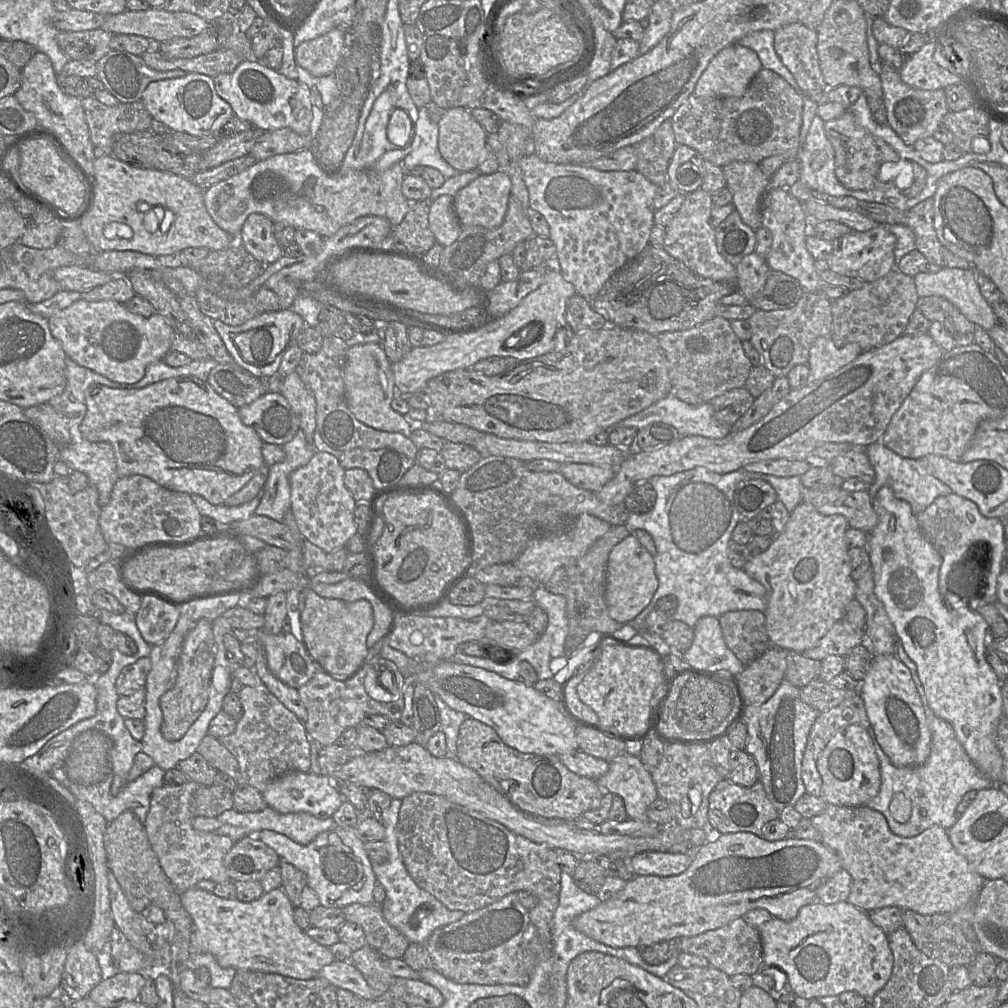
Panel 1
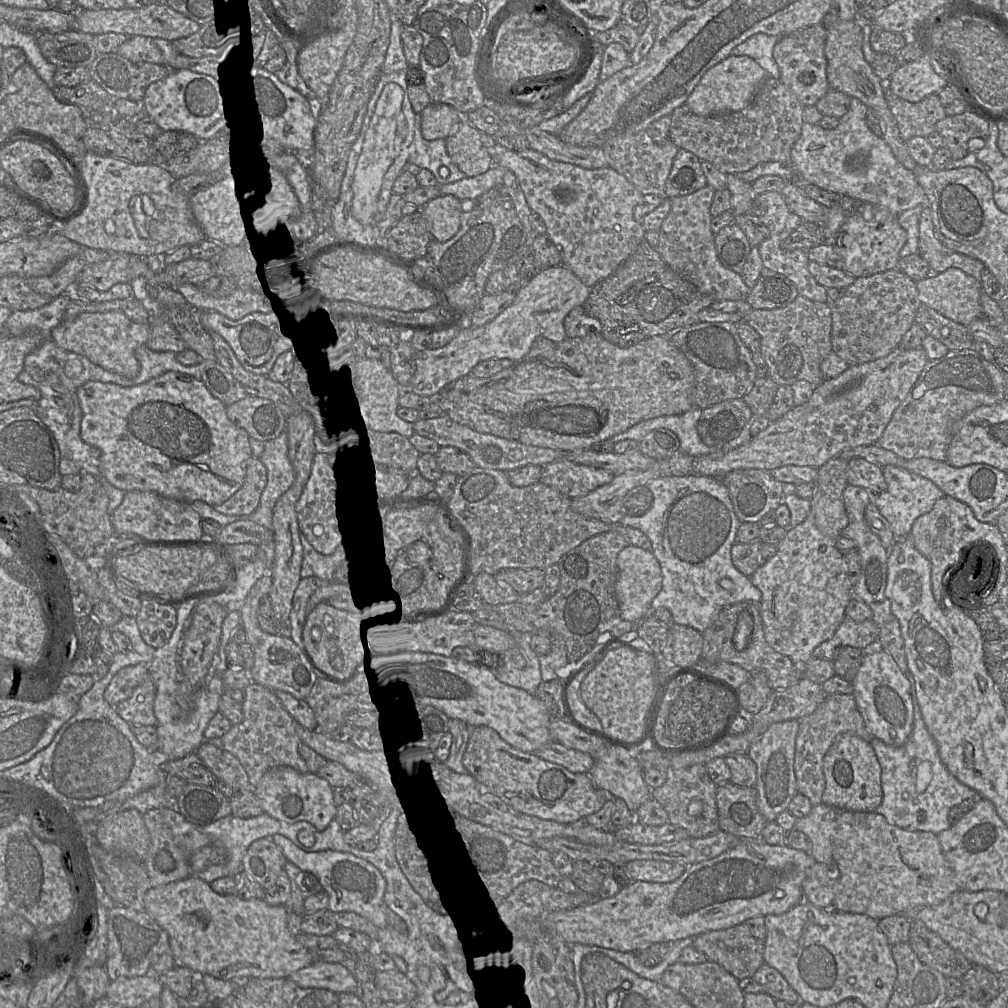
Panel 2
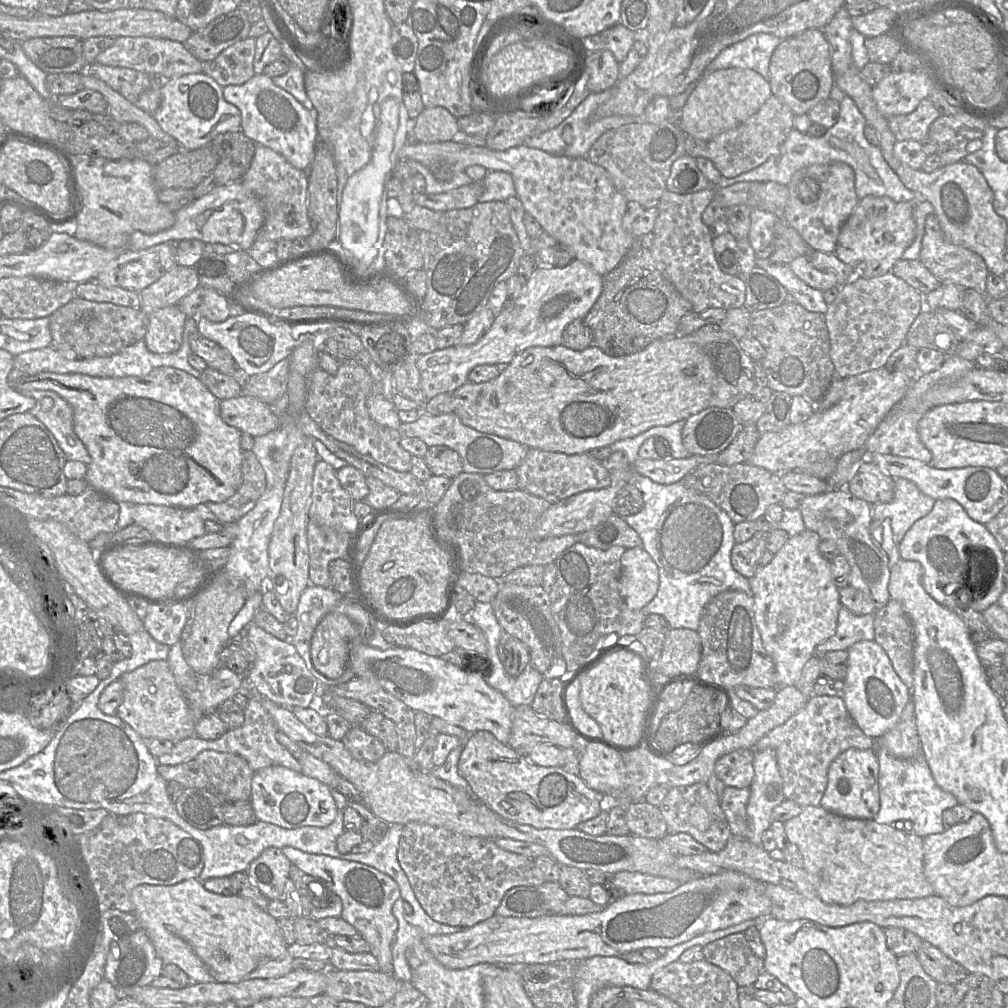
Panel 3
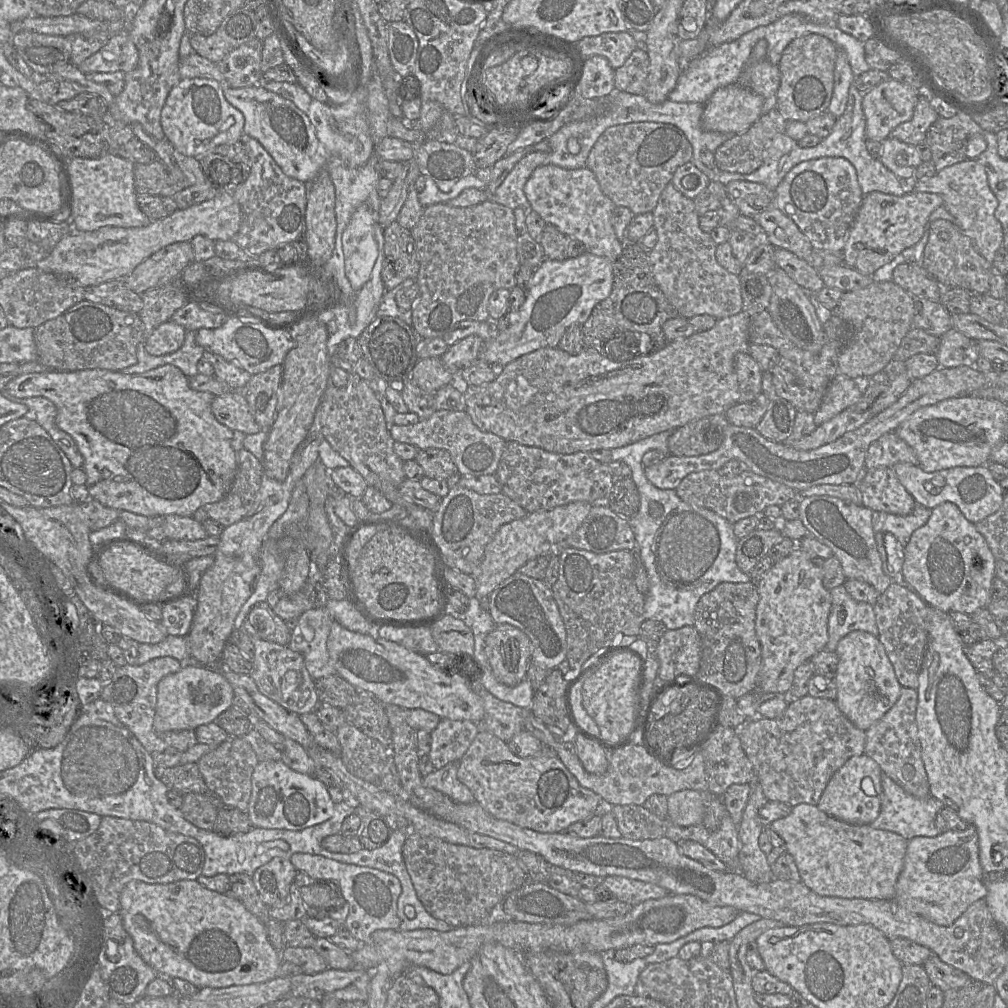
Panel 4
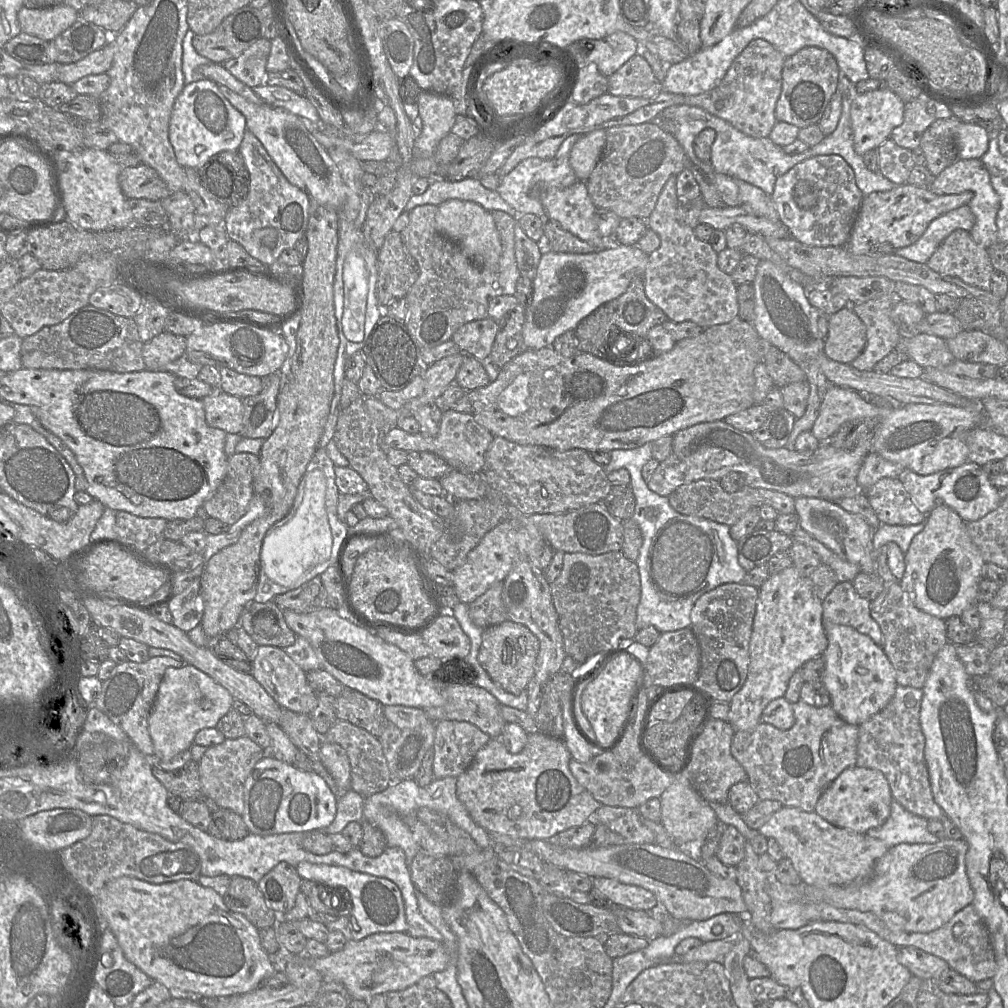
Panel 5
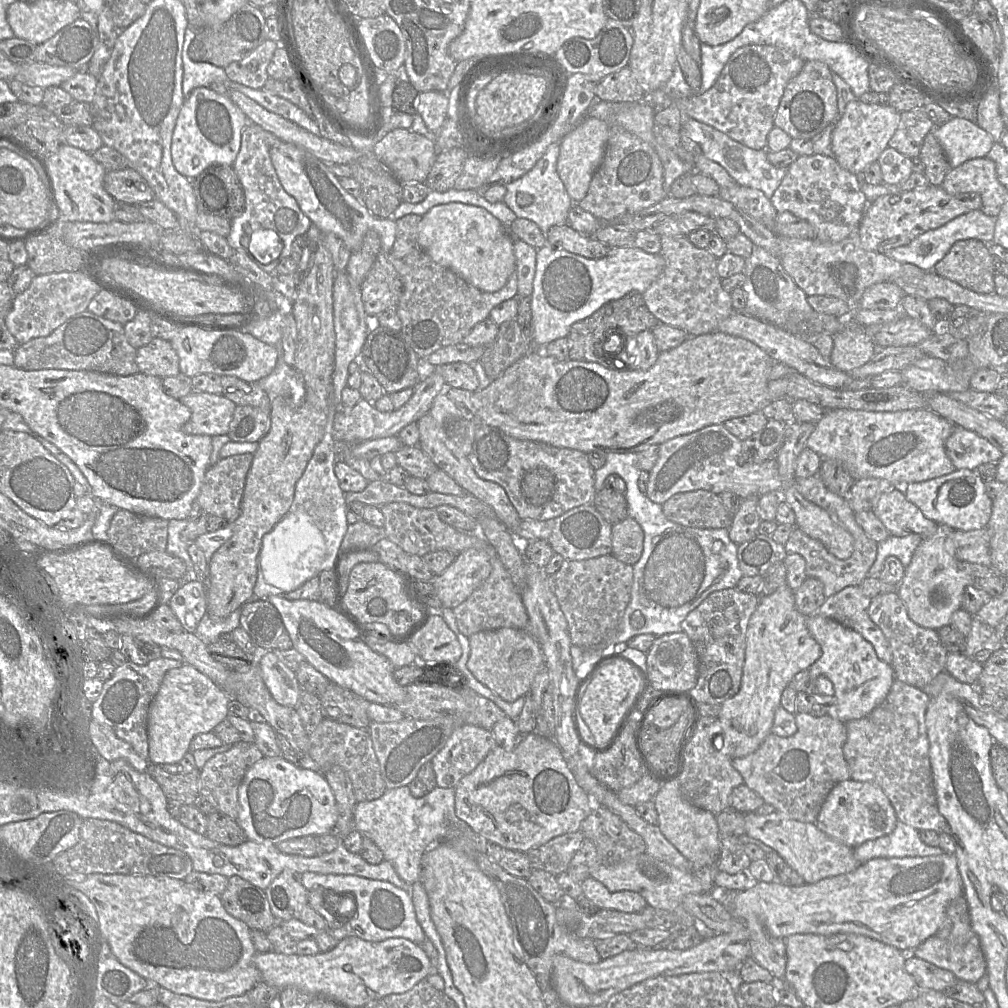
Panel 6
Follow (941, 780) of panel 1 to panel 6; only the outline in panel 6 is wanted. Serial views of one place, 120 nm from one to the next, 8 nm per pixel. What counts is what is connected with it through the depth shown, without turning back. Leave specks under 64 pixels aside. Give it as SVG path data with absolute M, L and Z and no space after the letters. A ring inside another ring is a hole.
M900 821L892 833L868 840L854 848L854 857L861 864L873 858L932 856L942 853L940 847L923 843L919 830Z

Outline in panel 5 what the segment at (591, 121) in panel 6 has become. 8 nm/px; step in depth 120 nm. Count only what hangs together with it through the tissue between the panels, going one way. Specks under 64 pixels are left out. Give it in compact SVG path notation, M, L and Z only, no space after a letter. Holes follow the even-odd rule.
M596 129L585 135L572 147L569 163L579 181L587 181L606 144L606 129Z

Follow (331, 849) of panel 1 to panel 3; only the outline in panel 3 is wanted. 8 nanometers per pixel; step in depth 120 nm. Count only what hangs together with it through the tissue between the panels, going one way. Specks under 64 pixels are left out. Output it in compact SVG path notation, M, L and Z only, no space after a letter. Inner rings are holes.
M289 846L281 850L293 865L314 877L331 894L341 899L341 918L355 927L358 934L370 945L370 953L377 958L380 972L392 973L392 945L398 929L392 906L400 897L397 882L387 874L359 862L310 854Z

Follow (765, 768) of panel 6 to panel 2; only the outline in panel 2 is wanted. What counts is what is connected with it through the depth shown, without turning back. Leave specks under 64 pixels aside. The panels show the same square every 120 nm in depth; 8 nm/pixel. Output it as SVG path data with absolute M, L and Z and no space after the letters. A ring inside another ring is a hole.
M853 694L828 695L813 713L799 718L798 722L794 758L797 790L798 793L805 795L813 806L816 806L822 803L825 790L824 756L836 737L843 733L853 733L870 743L874 736L867 730Z

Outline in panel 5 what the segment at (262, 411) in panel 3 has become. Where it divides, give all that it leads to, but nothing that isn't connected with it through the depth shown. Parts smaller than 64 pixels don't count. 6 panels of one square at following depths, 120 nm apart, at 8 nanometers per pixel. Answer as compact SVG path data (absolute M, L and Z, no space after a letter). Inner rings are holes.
M217 390L202 399L206 422L209 426L230 434L240 434L243 427L242 399Z

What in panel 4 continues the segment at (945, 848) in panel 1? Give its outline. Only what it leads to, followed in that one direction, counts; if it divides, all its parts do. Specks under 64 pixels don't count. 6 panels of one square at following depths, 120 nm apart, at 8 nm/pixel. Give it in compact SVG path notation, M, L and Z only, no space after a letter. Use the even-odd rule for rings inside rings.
M801 803L796 806L793 806L793 809L789 815L771 822L769 826L766 826L766 828L767 827L777 832L784 839L786 843L787 852L790 853L795 860L799 874L801 876L801 881L815 893L821 896L835 896L841 898L864 898L864 899L894 898L896 882L904 866L904 858L908 844L908 840L902 837L901 835L887 830L875 829L871 827L871 825L869 824L851 824L844 822L820 810L817 805L810 805L806 803Z

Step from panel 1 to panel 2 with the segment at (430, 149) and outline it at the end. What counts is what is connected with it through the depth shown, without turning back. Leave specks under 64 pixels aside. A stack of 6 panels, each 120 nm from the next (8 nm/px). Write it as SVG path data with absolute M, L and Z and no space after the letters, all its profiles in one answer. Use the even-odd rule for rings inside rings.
M421 113L415 116L414 138L409 146L408 162L431 171L438 185L450 184L467 177L453 163L445 139L424 139L421 133Z

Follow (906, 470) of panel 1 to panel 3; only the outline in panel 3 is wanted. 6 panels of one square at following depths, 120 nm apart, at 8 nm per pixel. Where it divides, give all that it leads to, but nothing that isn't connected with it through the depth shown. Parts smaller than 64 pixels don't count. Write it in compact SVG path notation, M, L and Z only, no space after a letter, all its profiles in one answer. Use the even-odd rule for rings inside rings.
M897 478L894 479L894 497L892 501L872 505L872 521L883 522L888 519L891 524L894 542L898 545L911 526L932 511L935 501L934 498L921 492L913 482L904 478Z

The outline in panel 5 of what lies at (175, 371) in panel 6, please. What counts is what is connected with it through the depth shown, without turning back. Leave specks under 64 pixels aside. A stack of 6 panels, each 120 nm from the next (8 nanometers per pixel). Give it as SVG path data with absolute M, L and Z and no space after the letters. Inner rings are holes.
M161 332L143 345L142 356L146 366L145 370L161 370L165 365L181 357L186 347L186 337Z

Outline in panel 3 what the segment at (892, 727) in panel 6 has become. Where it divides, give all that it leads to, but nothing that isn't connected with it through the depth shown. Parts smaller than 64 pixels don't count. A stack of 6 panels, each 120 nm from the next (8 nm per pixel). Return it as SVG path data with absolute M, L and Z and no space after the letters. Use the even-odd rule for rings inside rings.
M913 699L907 702L898 723L876 739L875 744L891 755L903 759L911 759L921 753Z

